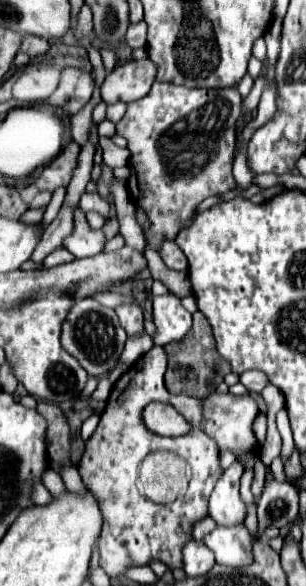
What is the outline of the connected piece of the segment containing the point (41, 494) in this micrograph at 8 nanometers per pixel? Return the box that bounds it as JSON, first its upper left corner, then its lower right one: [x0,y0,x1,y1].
[33,484,53,506]

